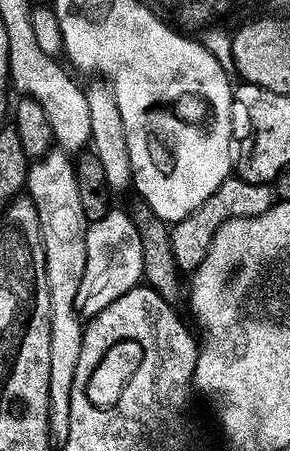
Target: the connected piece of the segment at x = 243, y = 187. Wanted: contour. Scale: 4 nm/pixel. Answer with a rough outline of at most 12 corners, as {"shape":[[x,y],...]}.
{"shape":[[226,179],[171,228],[173,257],[193,273],[231,218],[273,204],[265,183]]}

